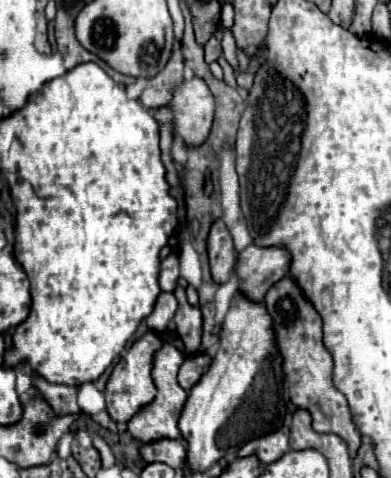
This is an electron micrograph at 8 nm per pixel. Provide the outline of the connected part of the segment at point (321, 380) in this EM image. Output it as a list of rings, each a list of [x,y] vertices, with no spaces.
[[[281,278],[267,290],[265,294],[267,312],[273,318],[275,342],[283,356],[283,374],[289,382],[289,398],[297,408],[303,408],[313,418],[313,430],[319,434],[339,434],[349,448],[349,454],[355,456],[361,436],[355,428],[351,418],[349,406],[345,396],[333,386],[331,372],[333,372],[333,358],[323,346],[323,332],[321,332],[321,316],[311,306],[311,302],[303,296],[301,288],[291,278]]]

